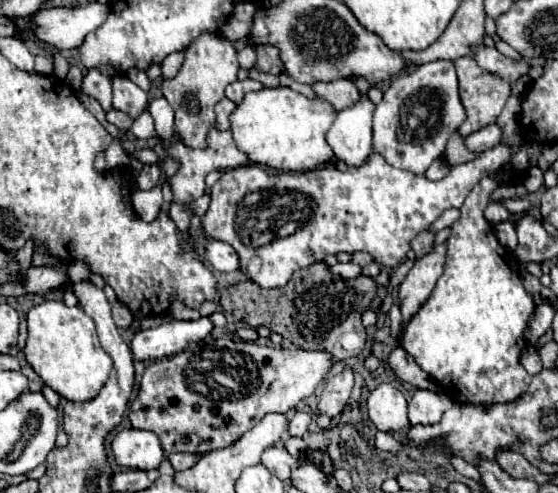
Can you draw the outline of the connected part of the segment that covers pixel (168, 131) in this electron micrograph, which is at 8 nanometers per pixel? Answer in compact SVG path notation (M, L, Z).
M157 97L149 103L149 113L155 121L155 131L159 135L159 141L171 141L175 137L175 129L173 129L173 109L167 103L165 97Z

